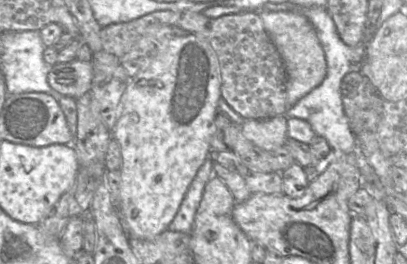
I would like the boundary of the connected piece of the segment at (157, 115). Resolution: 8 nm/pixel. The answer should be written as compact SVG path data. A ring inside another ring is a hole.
M195 34L174 35L159 53L132 78L121 98L119 116L112 136L121 147L120 208L130 235L153 238L175 218L185 194L199 168L209 157L215 133L215 116L221 98L221 71L217 55L209 42Z

